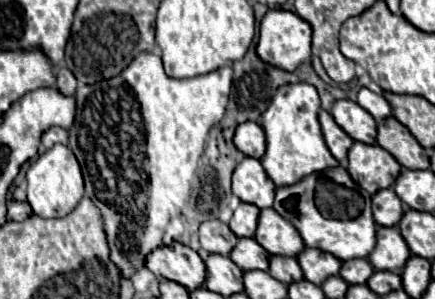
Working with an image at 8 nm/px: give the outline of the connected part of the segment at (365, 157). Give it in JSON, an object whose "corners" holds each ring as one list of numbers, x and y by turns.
{"corners":[[356,141,348,151,346,169,360,189,370,195,390,187,400,175,400,163,380,145,366,145]]}

